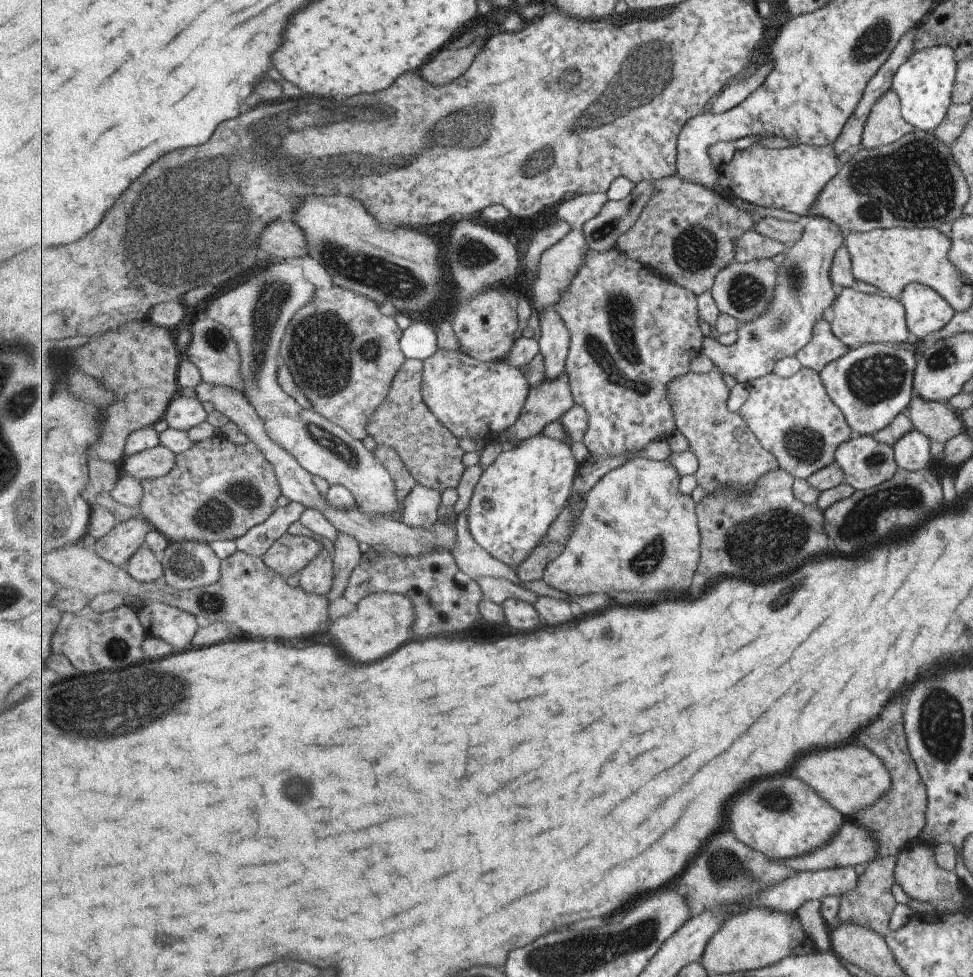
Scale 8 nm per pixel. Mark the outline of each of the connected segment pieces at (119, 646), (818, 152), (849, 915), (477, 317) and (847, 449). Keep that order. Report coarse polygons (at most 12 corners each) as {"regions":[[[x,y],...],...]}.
{"regions":[[[127,604],[66,611],[55,654],[81,674],[143,663],[147,634]],[[751,145],[719,184],[801,217],[835,177],[833,146]],[[897,853],[864,866],[855,888],[839,896],[837,924],[885,938],[896,905]],[[493,287],[457,307],[460,351],[482,362],[515,346],[519,298]],[[851,436],[834,462],[854,491],[889,480],[892,448]]]}

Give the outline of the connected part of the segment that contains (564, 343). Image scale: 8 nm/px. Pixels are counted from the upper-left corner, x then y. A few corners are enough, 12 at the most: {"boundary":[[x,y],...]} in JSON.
{"boundary":[[555,305],[536,310],[547,380],[566,371],[571,334]]}

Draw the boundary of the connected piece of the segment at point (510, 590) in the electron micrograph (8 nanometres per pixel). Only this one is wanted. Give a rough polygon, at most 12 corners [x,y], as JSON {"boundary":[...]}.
{"boundary":[[479,577],[484,598],[500,605],[510,598],[534,604],[538,597],[509,579]]}

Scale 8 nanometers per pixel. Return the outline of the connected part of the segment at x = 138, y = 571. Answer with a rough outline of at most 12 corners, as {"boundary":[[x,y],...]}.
{"boundary":[[141,547],[127,562],[128,573],[144,583],[164,578],[162,559]]}

